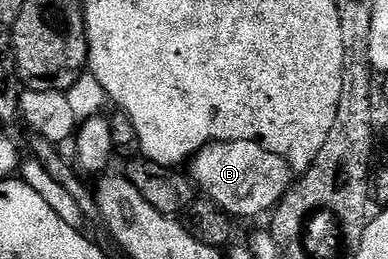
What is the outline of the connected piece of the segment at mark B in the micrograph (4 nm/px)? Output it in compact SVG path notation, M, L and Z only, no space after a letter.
M252 141L209 143L189 160L188 174L195 188L205 198L212 199L231 217L237 217L239 220L262 215L265 211L266 214L273 212L292 186L292 172L284 157Z

